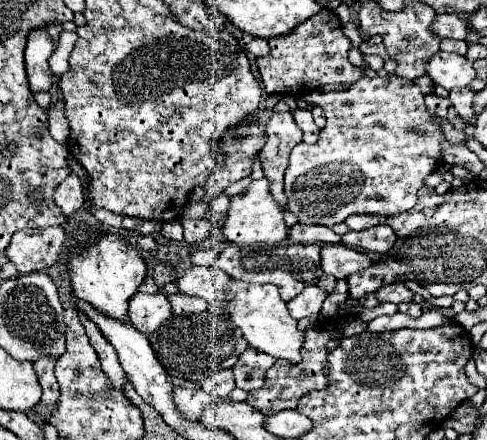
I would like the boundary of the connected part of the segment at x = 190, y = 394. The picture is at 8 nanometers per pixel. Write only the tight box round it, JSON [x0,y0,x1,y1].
[173,387,213,421]

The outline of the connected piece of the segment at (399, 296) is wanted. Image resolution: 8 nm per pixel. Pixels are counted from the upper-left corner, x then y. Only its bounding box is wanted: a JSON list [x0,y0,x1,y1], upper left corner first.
[375,283,413,303]

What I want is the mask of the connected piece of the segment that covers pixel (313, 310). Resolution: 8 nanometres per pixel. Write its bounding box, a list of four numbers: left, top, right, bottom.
[287,285,327,319]

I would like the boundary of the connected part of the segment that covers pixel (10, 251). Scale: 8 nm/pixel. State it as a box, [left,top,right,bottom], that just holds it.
[5,225,67,275]

